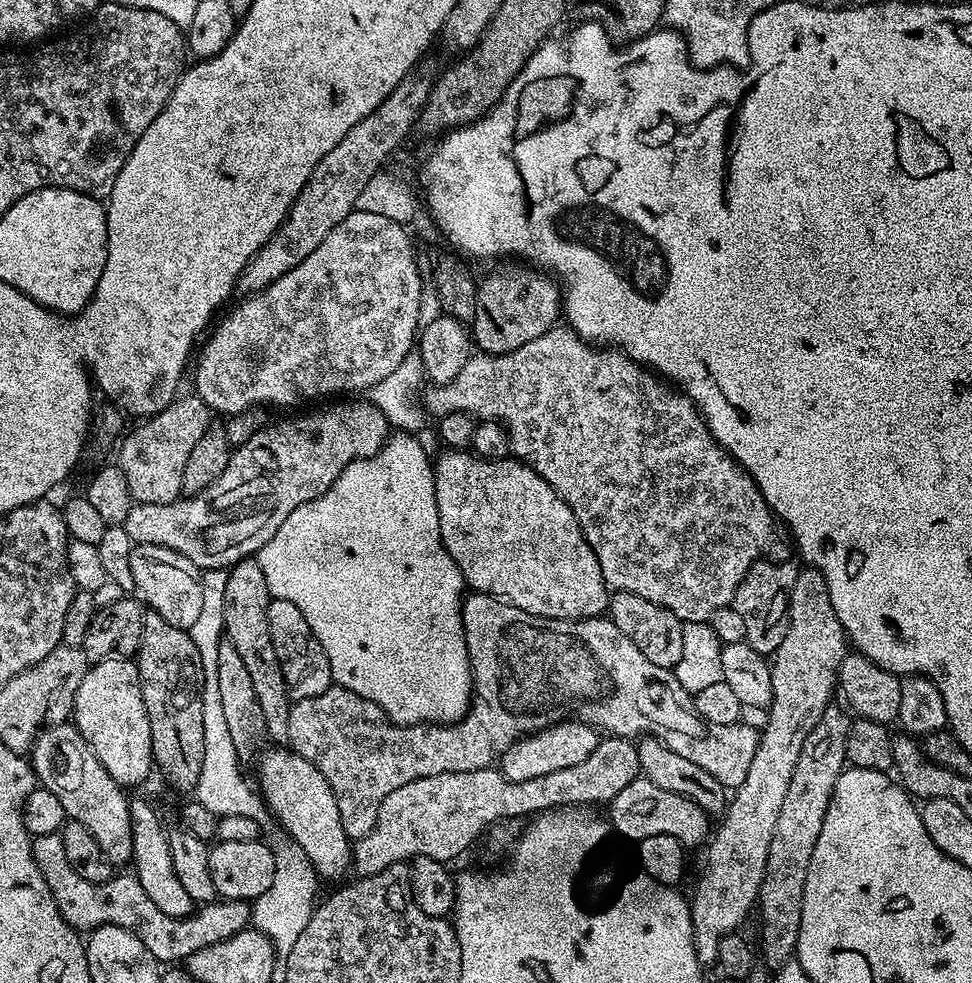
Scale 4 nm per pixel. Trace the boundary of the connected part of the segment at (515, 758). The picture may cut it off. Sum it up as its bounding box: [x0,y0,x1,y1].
[500,718,598,782]

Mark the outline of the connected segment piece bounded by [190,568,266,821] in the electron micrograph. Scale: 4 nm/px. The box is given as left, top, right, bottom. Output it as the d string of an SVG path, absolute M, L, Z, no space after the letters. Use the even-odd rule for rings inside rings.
M209 568L200 577L202 582L202 611L190 629L194 646L202 658L204 689L202 690L202 730L206 734L206 754L202 754L202 774L194 789L194 799L206 806L218 818L230 814L242 814L246 818L263 821L266 805L255 787L248 785L244 777L242 762L234 750L230 730L226 727L226 717L222 710L222 697L218 694L218 646L222 639L224 623L224 576L221 569Z

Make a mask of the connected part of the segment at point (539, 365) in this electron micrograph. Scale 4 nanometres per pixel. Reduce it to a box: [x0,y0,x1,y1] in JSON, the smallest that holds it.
[422,326,774,624]

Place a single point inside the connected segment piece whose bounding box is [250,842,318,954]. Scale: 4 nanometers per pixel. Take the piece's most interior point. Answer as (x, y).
(288, 905)

